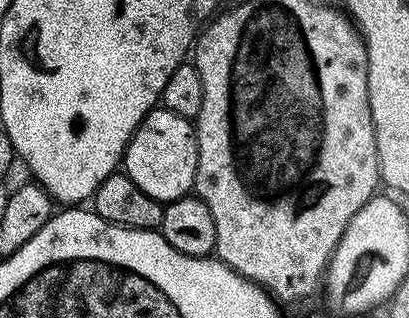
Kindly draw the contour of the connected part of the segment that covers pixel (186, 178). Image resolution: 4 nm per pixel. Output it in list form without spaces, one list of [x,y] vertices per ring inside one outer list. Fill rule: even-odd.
[[[160,105],[149,112],[132,133],[121,167],[141,193],[149,193],[149,197],[166,205],[192,194],[198,156],[199,146],[192,120],[177,117],[177,113]]]

